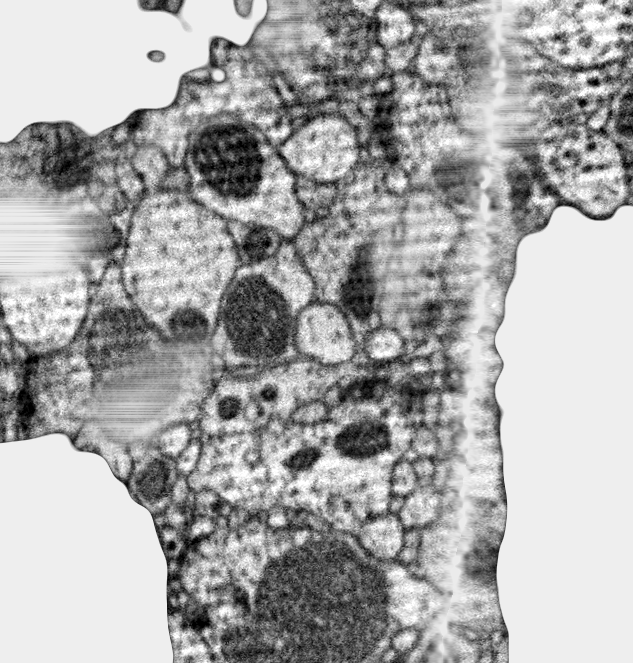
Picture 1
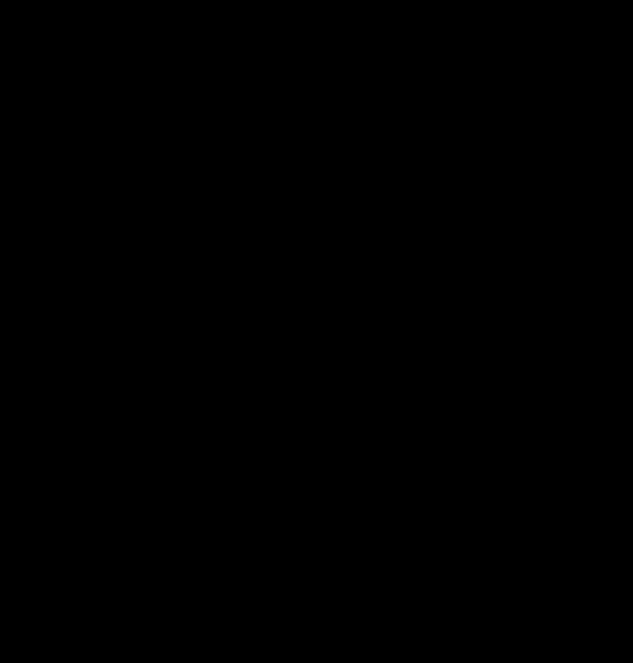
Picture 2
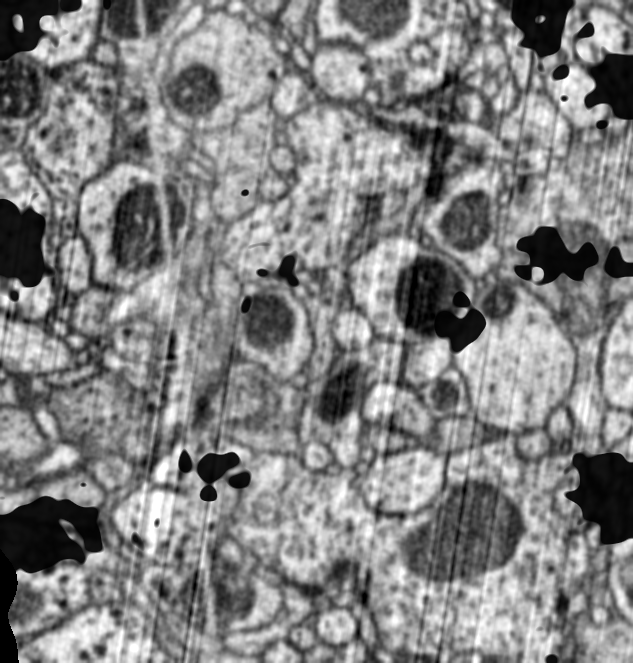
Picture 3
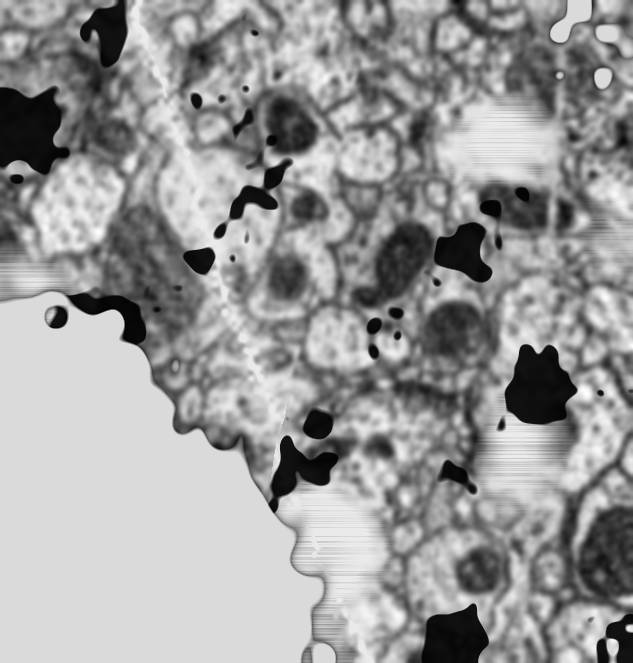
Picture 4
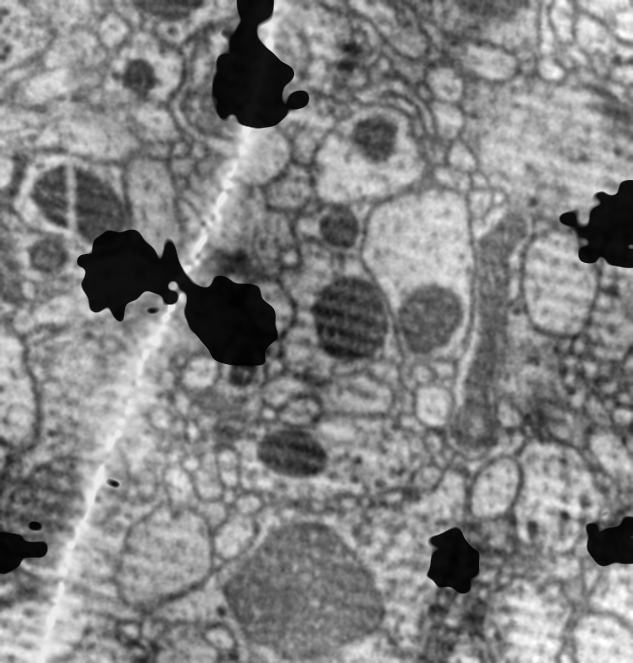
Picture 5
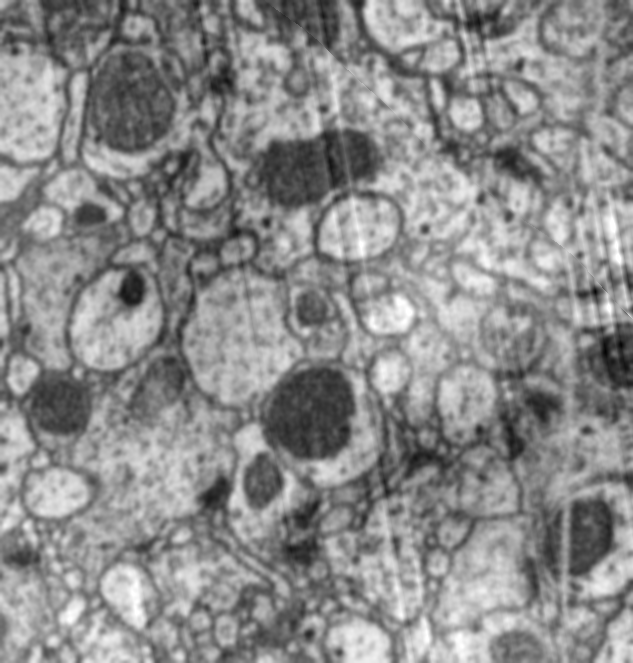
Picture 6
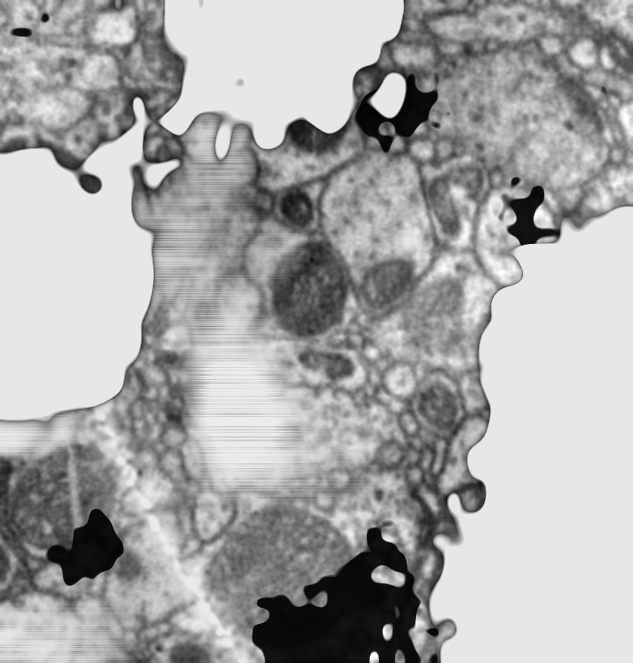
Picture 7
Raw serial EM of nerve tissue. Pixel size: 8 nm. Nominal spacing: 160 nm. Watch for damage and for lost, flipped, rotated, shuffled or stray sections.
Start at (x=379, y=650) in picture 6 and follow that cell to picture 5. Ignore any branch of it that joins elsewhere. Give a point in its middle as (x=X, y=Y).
(x=239, y=533)

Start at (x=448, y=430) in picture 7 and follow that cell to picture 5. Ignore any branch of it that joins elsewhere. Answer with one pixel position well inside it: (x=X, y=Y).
(x=501, y=239)

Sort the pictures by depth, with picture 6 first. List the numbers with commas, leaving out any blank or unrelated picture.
6, 3, 4, 1, 7, 5

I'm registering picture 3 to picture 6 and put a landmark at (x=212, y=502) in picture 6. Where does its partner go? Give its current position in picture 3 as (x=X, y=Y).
(x=517, y=191)

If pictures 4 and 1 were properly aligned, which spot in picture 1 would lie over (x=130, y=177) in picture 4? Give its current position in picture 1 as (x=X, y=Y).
(x=94, y=258)

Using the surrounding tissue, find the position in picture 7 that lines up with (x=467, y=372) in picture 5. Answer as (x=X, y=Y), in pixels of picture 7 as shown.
(x=431, y=336)

